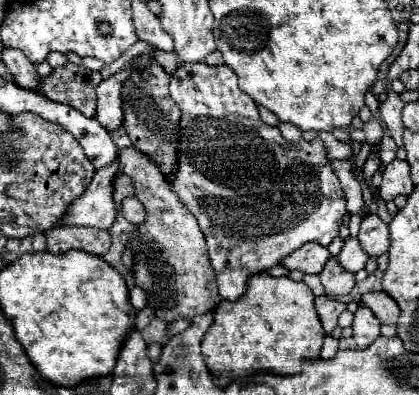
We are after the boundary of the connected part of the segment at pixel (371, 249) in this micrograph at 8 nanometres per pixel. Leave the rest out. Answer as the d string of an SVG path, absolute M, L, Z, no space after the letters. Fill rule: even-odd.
M366 215L366 219L360 225L358 241L362 249L370 257L380 257L388 251L390 247L390 235L388 235L388 225L378 217L378 215Z

